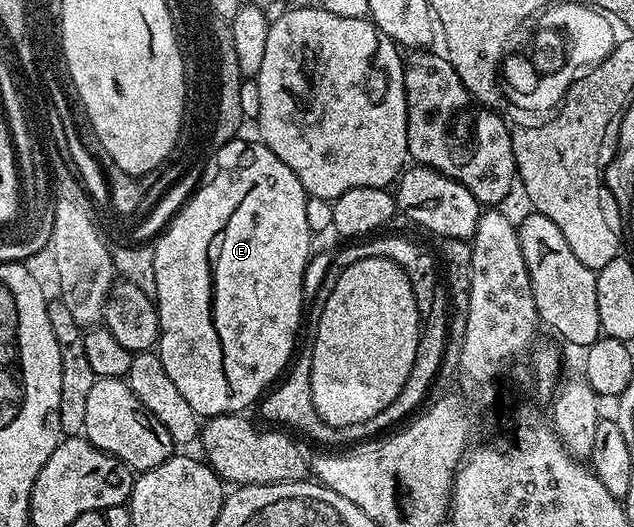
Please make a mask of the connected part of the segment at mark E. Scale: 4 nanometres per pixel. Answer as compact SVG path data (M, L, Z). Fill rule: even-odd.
M262 142L255 143L245 150L244 161L241 164L236 164L233 168L224 168L221 172L214 173L209 180L205 179L185 202L184 207L169 221L168 227L154 240L154 303L160 316L158 355L162 366L166 366L166 374L170 374L174 386L178 386L182 393L182 398L186 398L186 402L194 406L194 410L201 418L243 413L248 410L244 408L250 407L252 403L253 407L265 395L266 389L283 377L297 351L296 331L300 328L300 316L302 320L306 312L303 272L314 252L314 234L306 222L306 202L309 195L304 191L302 182L298 182L298 174L294 174L294 170L290 170L290 166L286 166L286 162L282 162L282 158L274 154L274 150L270 150Z

